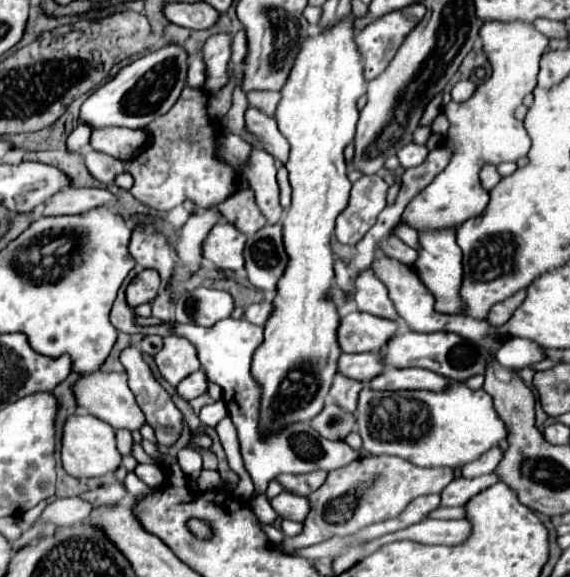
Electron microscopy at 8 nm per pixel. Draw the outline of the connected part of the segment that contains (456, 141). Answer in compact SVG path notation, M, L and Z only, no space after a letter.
M488 22L480 30L482 48L492 64L492 76L484 80L474 96L466 102L450 102L444 112L450 120L450 130L442 138L452 154L446 168L424 188L404 210L400 224L426 230L456 228L468 218L476 218L488 206L488 192L480 186L480 170L486 164L498 166L502 162L516 162L530 150L530 136L520 120L514 118L514 110L522 104L522 98L534 90L538 76L538 60L548 46L548 38L542 36L532 24L500 24Z

